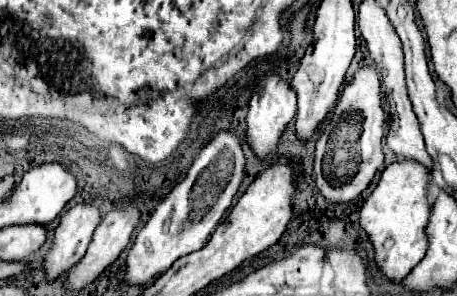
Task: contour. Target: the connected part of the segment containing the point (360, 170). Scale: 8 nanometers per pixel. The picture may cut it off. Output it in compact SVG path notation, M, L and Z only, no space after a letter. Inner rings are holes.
M361 67L353 83L345 85L335 109L331 111L329 123L323 127L315 143L315 183L319 193L329 205L343 205L357 199L371 183L379 167L383 165L383 125L385 111L381 105L381 85L375 67Z

